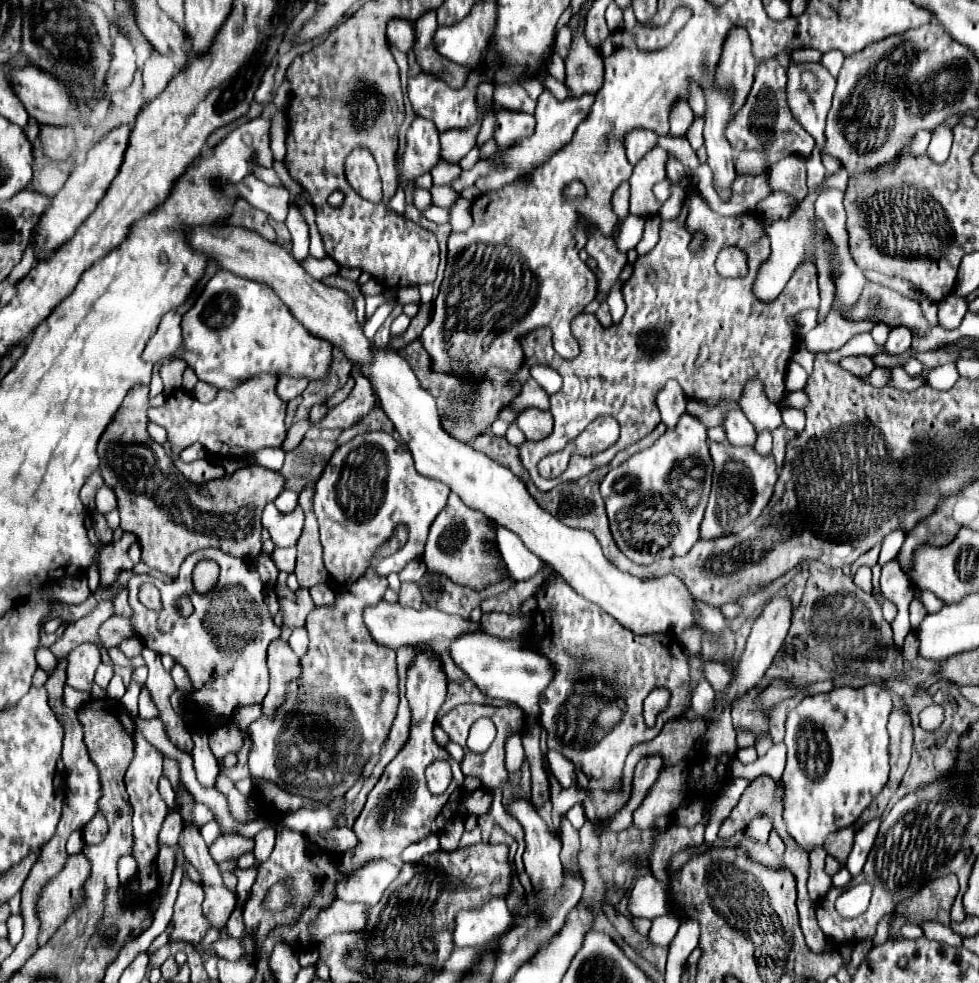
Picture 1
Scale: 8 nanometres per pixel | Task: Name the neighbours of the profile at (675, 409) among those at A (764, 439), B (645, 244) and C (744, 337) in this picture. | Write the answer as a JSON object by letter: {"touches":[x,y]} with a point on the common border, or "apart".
{"A":"apart","B":"apart","C":{"touches":[661,388]}}

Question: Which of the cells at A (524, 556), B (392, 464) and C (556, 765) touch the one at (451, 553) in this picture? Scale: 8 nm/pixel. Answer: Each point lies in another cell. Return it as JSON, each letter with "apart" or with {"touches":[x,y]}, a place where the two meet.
{"A":{"touches":[500,551]},"B":{"touches":[432,523]},"C":"apart"}

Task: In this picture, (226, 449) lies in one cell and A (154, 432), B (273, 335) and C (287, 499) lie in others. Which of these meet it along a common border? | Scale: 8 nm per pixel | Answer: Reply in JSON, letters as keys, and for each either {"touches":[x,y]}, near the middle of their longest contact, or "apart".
{"A":{"touches":[162,428]},"B":{"touches":[249,378]},"C":"apart"}

